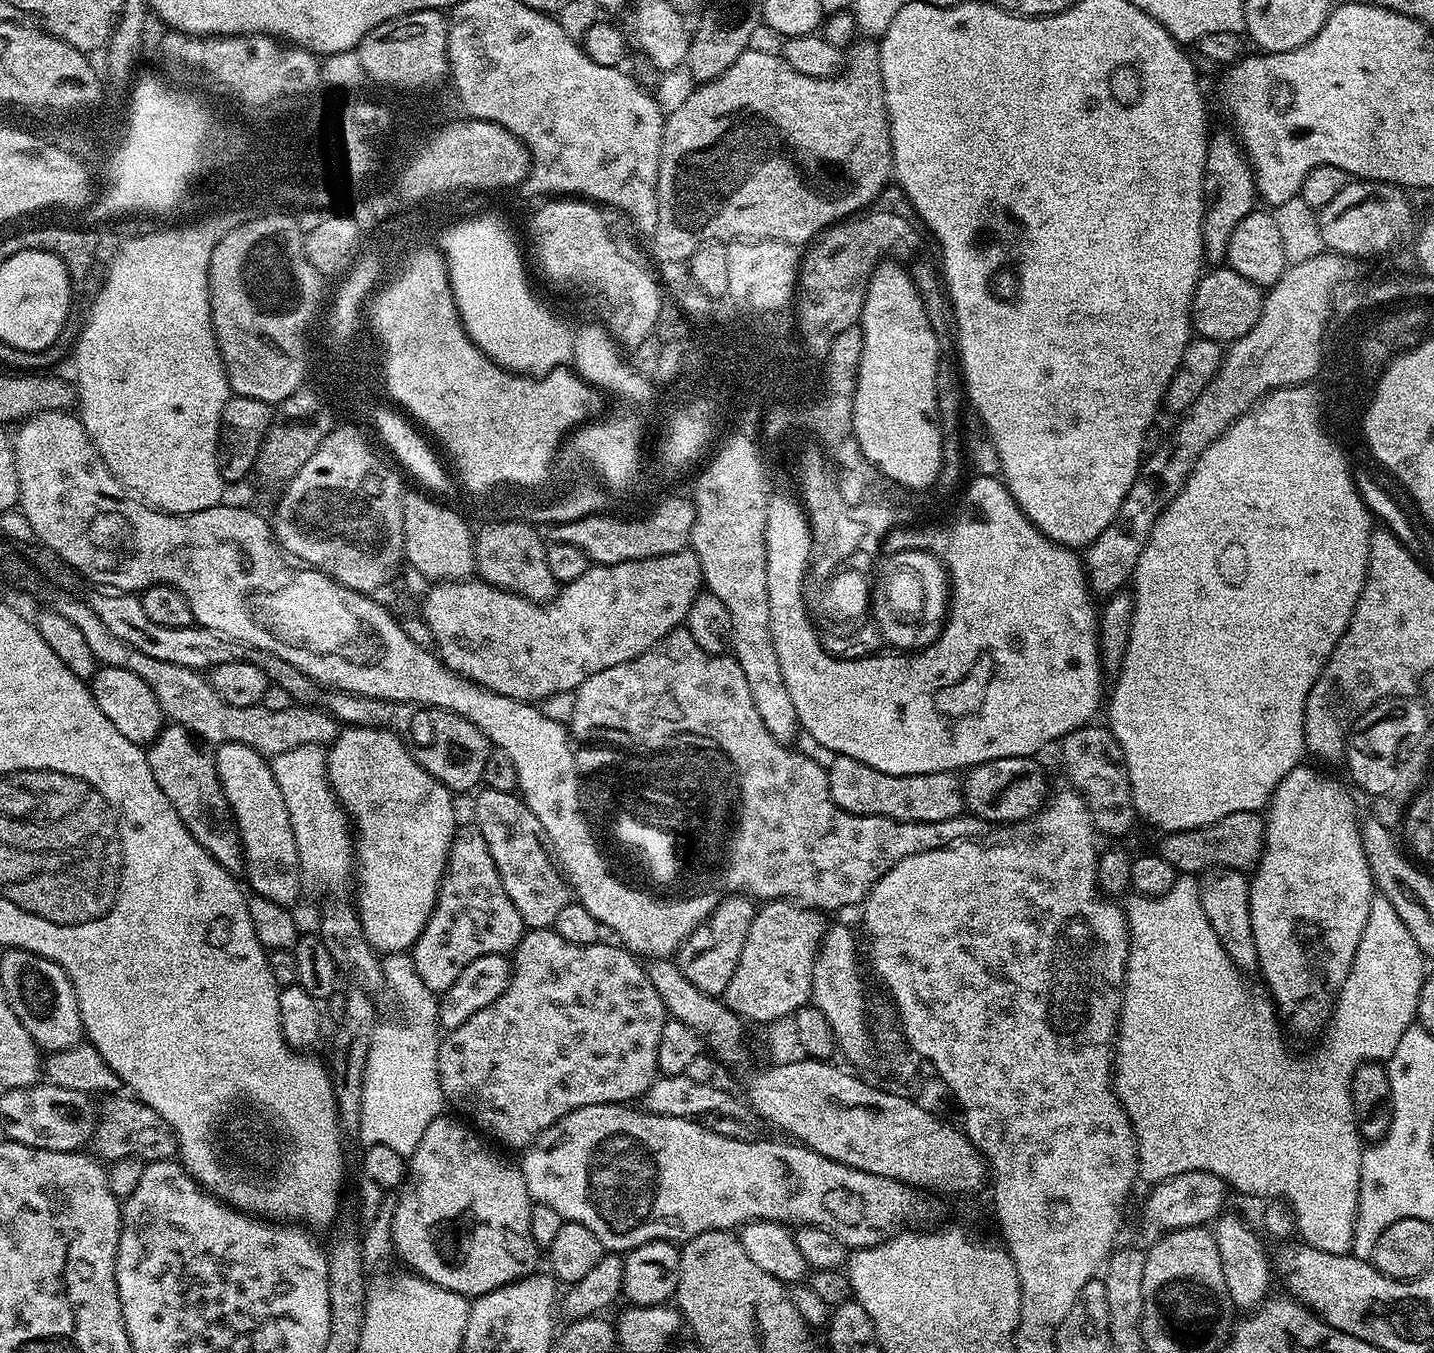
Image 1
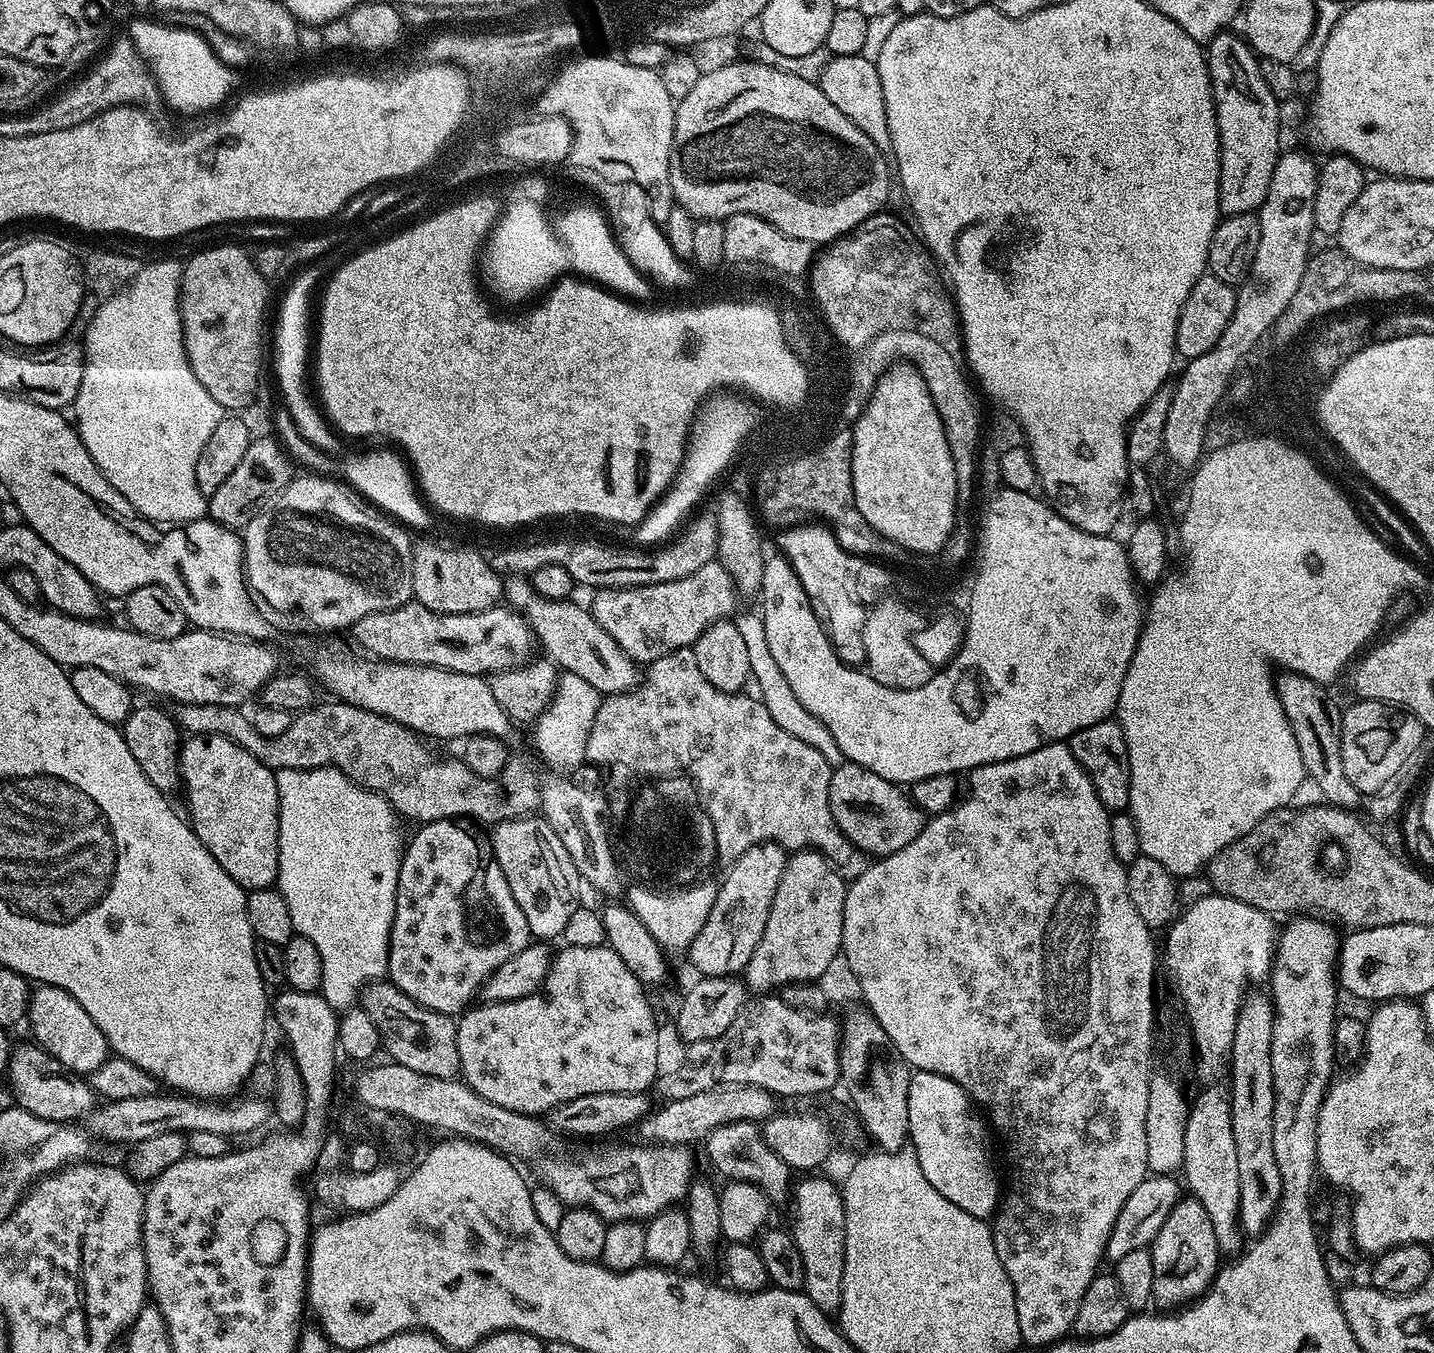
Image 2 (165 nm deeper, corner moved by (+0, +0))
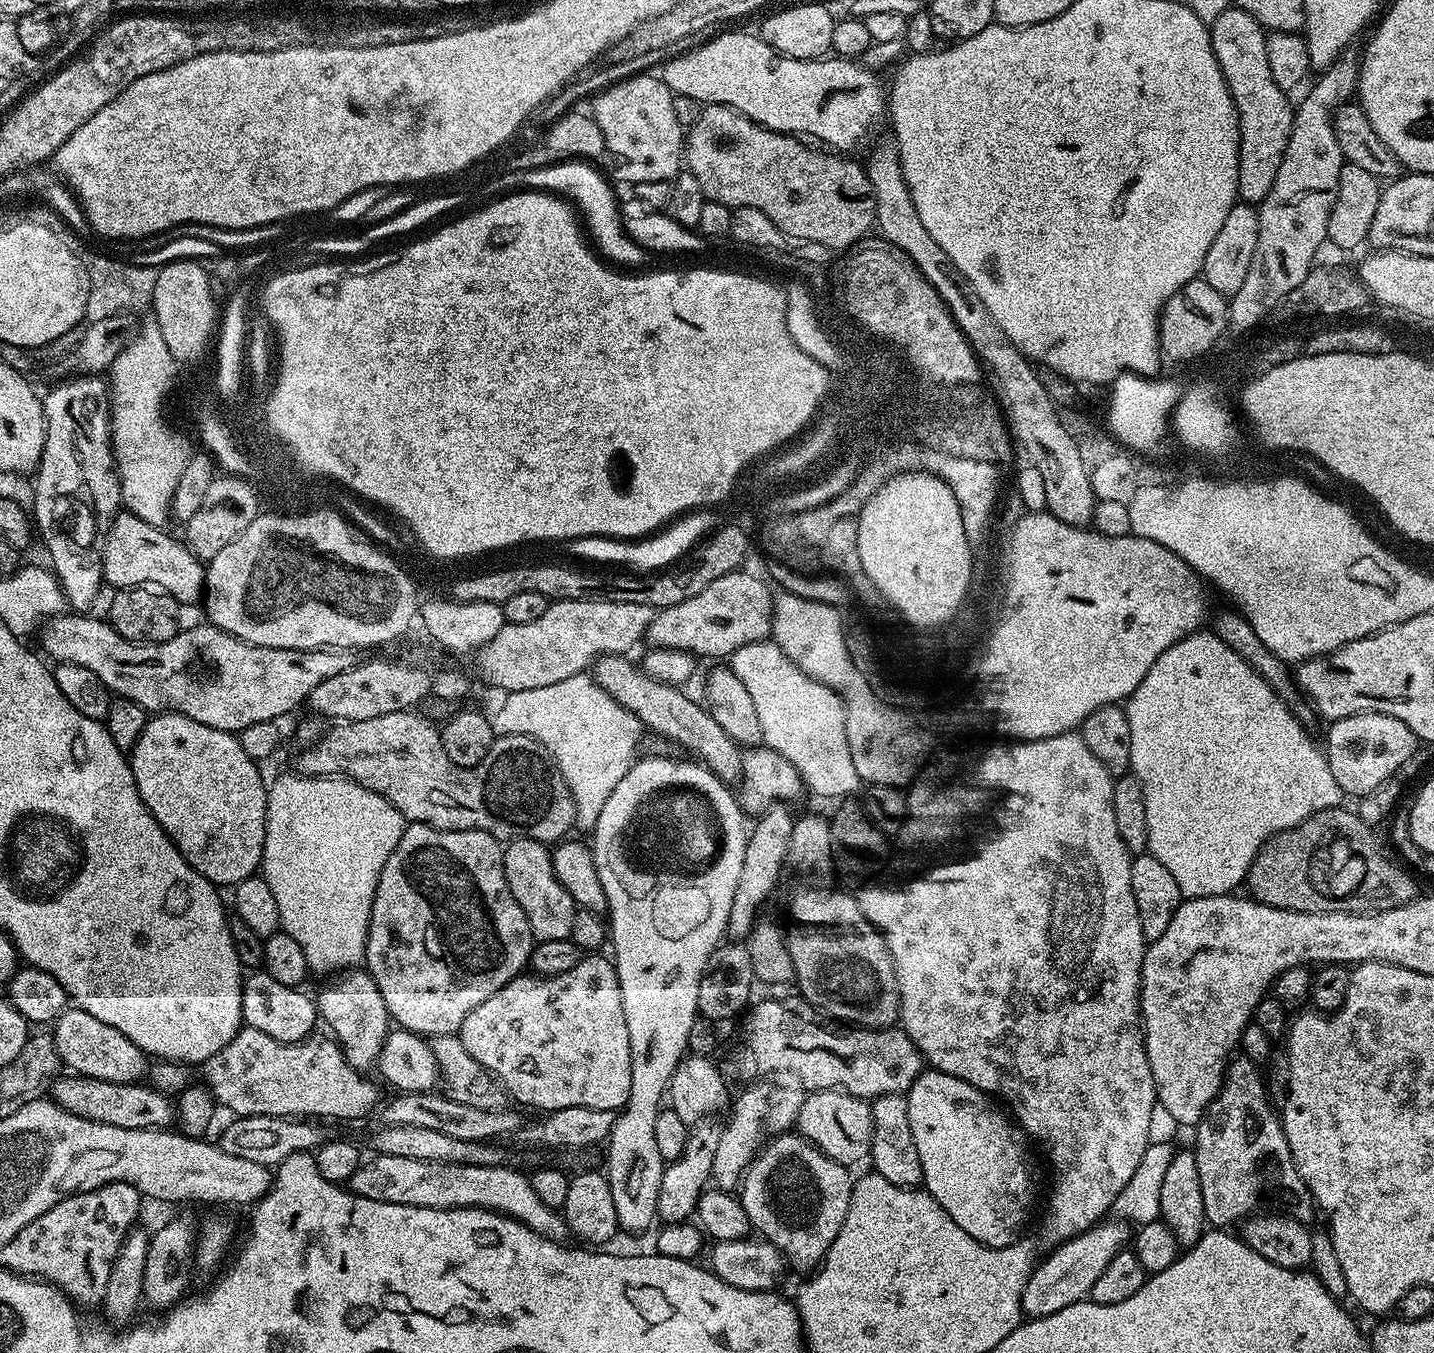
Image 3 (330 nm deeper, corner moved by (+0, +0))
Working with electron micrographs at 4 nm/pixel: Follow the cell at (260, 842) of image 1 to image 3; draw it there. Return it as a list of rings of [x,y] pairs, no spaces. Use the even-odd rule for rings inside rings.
[[[162,712],[145,719],[144,729],[140,731],[136,739],[136,745],[130,750],[130,763],[141,802],[147,806],[150,814],[154,814],[154,818],[160,823],[162,830],[166,830],[166,834],[172,839],[174,846],[182,854],[182,858],[186,858],[190,867],[198,870],[198,874],[202,874],[211,884],[217,886],[223,886],[223,884],[235,886],[241,884],[246,878],[257,875],[264,859],[268,790],[266,780],[260,777],[261,765],[252,760],[250,754],[246,754],[246,750],[242,750],[239,735],[214,730],[210,726],[202,726],[202,722],[194,722],[194,718],[186,718],[177,712]]]

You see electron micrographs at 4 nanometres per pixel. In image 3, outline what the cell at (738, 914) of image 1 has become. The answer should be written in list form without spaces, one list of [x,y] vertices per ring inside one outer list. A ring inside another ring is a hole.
[[[777,802],[762,813],[748,833],[746,842],[746,858],[742,862],[742,874],[738,877],[738,890],[734,890],[734,906],[730,906],[727,935],[732,938],[747,938],[754,922],[761,915],[760,907],[764,899],[776,888],[780,880],[780,871],[785,871],[788,851],[790,850],[790,834],[794,830],[794,813],[789,805]]]

